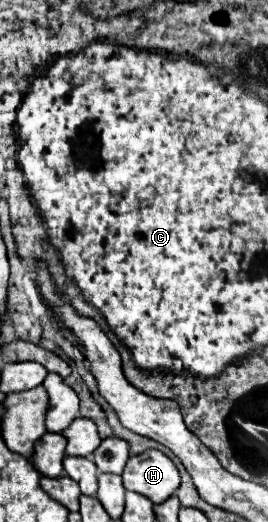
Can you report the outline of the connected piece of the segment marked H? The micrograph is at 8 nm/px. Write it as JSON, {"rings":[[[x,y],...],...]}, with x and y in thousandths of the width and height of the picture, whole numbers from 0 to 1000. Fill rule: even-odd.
{"rings":[[[545,862],[478,881],[455,923],[470,939],[560,954],[567,966],[597,966],[672,931],[672,908],[619,870],[597,862]]]}

